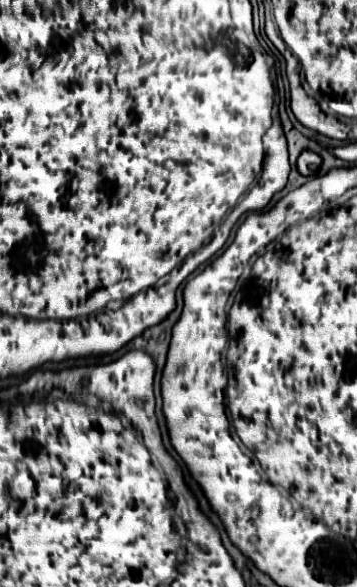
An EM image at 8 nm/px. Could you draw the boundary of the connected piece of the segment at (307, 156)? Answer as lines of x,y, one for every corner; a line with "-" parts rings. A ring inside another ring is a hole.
303,151
299,155
299,159
297,159
297,169
305,177
313,177
317,173
319,165
321,165
321,157
317,153
313,153
313,151

